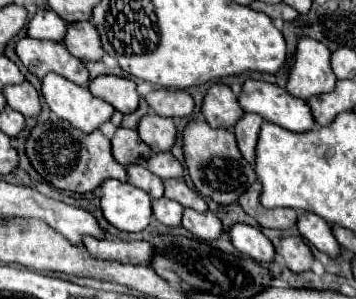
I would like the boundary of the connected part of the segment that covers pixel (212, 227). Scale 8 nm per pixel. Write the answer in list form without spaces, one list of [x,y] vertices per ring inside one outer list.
[[[185,209],[181,225],[201,239],[217,239],[223,231],[221,221],[211,211],[199,213],[195,209]]]

